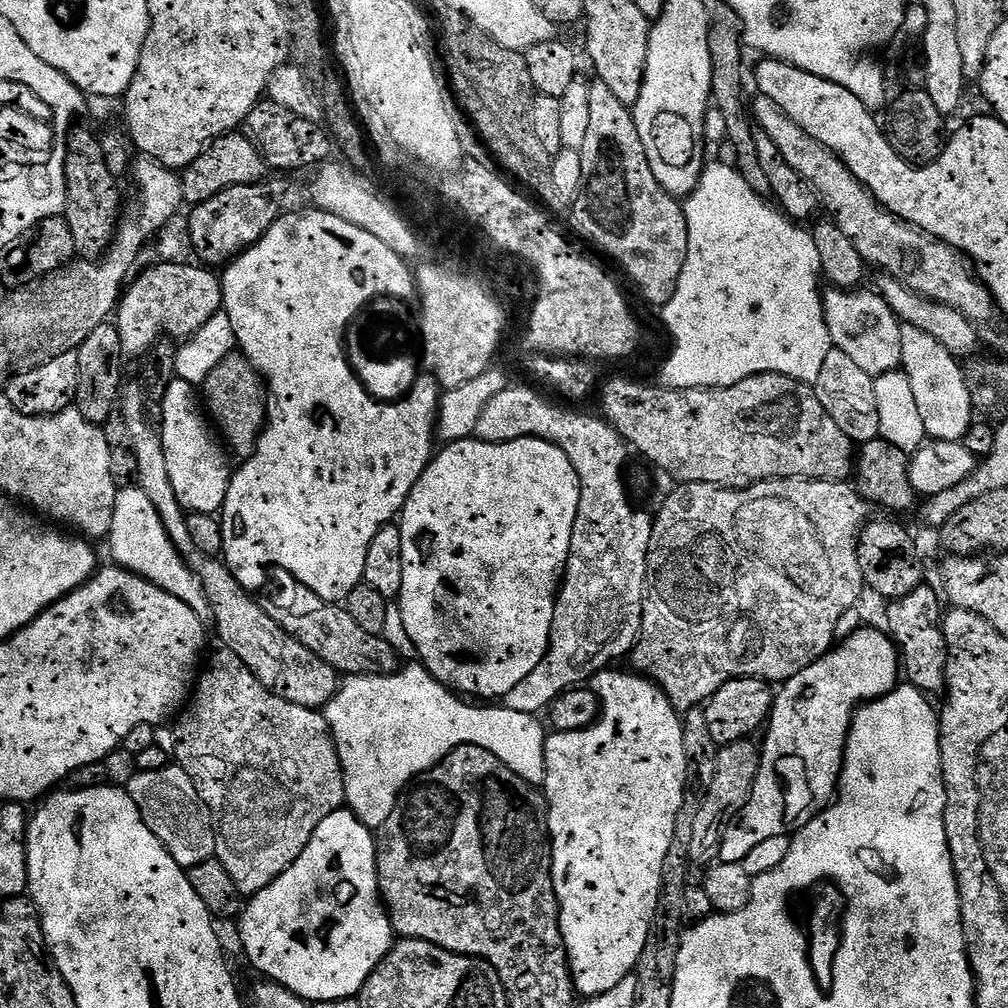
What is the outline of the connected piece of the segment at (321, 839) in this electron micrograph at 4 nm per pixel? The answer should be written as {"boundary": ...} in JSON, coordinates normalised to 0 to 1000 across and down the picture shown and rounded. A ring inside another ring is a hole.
{"boundary":[[[344,801],[327,808],[327,812],[322,812],[315,819],[315,823],[312,823],[312,831],[308,831],[304,843],[300,843],[296,852],[275,873],[268,875],[268,879],[264,879],[264,883],[255,885],[241,898],[236,916],[238,916],[238,937],[242,939],[247,954],[262,967],[259,969],[265,970],[271,976],[279,976],[284,982],[288,982],[292,987],[299,988],[307,994],[348,992],[356,989],[363,970],[367,970],[367,966],[377,957],[379,950],[383,950],[383,946],[391,936],[389,912],[385,909],[384,900],[379,892],[377,872],[373,866],[373,829],[370,822],[364,821]]]}

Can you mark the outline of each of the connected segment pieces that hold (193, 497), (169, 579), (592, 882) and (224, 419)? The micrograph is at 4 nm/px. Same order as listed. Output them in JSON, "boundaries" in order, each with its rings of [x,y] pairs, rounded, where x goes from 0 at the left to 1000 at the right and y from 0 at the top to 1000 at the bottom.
{"boundaries":[[[[176,376],[169,379],[169,387],[165,387],[163,400],[157,406],[157,428],[165,450],[169,479],[173,481],[173,490],[177,490],[177,498],[183,503],[184,509],[214,510],[221,505],[224,498],[231,465],[226,464],[227,449],[223,441],[212,432],[196,397],[194,402],[190,389],[192,382],[188,379]]],[[[123,482],[116,487],[110,536],[111,552],[115,555],[112,557],[118,563],[143,571],[153,577],[153,581],[165,585],[165,589],[173,589],[173,593],[183,595],[185,601],[191,603],[198,612],[207,610],[208,600],[202,590],[200,577],[192,569],[190,563],[180,554],[173,538],[169,538],[169,530],[165,530],[165,522],[161,522],[161,514],[157,514],[153,498],[149,498],[149,494],[145,494],[145,490],[137,482]]],[[[600,665],[593,667],[589,672],[589,686],[595,693],[595,700],[597,703],[594,708],[594,713],[591,714],[590,717],[584,719],[583,722],[575,723],[572,726],[549,725],[540,735],[540,776],[538,785],[541,794],[544,796],[544,827],[548,834],[548,874],[550,875],[550,883],[552,884],[552,893],[556,897],[556,922],[558,923],[558,931],[560,932],[560,941],[563,944],[563,959],[567,966],[567,979],[579,990],[592,988],[593,986],[601,986],[601,982],[609,982],[609,978],[613,978],[613,974],[617,974],[617,970],[621,970],[630,965],[633,950],[637,946],[637,942],[641,939],[641,927],[645,923],[645,914],[649,911],[649,903],[651,902],[651,892],[653,891],[655,880],[657,879],[657,859],[661,855],[661,847],[665,847],[665,835],[669,831],[669,819],[673,815],[673,804],[677,804],[681,779],[685,774],[681,744],[677,740],[677,724],[679,723],[679,720],[676,707],[671,705],[671,702],[665,696],[663,689],[661,689],[661,688],[659,688],[647,675],[634,670],[627,665],[622,665],[623,667],[607,666],[608,665]]],[[[235,347],[230,349],[208,371],[202,376],[200,382],[202,388],[201,400],[206,400],[205,408],[210,408],[209,416],[214,416],[213,424],[218,424],[217,432],[221,439],[225,441],[231,449],[238,451],[238,454],[245,454],[254,446],[254,439],[258,430],[262,427],[262,419],[266,412],[266,390],[262,380],[262,374],[255,369],[253,363],[248,360],[241,349]]]]}

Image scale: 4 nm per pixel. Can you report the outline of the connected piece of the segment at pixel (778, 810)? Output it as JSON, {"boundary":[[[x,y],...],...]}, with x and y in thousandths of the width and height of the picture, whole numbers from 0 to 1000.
{"boundary":[[[854,621],[824,645],[813,651],[800,665],[777,676],[778,683],[769,688],[766,709],[762,711],[758,738],[754,742],[754,759],[748,772],[748,780],[738,803],[726,813],[714,832],[713,856],[737,857],[740,847],[756,835],[773,829],[785,830],[799,821],[813,806],[825,797],[833,781],[833,765],[837,762],[837,741],[849,703],[854,698],[874,694],[891,682],[895,671],[893,649],[880,626]]]}

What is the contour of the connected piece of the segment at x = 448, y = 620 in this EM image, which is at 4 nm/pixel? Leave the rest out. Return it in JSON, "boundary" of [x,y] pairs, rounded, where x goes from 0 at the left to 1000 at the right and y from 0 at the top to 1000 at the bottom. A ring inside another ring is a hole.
{"boundary":[[[519,433],[506,438],[487,440],[475,435],[452,437],[448,440],[440,440],[430,451],[423,462],[419,474],[407,486],[405,497],[401,499],[401,507],[395,513],[395,523],[399,530],[399,585],[395,592],[398,603],[399,618],[403,621],[407,636],[413,642],[413,650],[421,664],[439,679],[464,692],[477,690],[477,695],[488,696],[491,692],[499,692],[522,669],[526,669],[538,657],[546,637],[546,621],[550,617],[550,605],[554,584],[560,574],[560,566],[563,561],[563,551],[567,545],[567,531],[573,514],[575,501],[575,471],[569,466],[569,458],[553,440],[545,437],[535,437],[532,433]]]}

